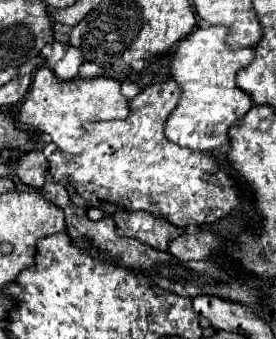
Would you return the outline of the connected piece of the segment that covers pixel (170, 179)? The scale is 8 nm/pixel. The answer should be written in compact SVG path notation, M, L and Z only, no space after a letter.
M172 80L146 86L136 98L130 100L130 114L126 120L90 122L84 126L88 148L82 154L68 156L60 150L54 150L48 156L50 176L56 182L72 184L76 194L80 194L86 200L94 196L100 202L118 206L117 210L144 210L150 212L152 216L160 216L168 220L178 228L186 228L192 224L198 226L210 224L216 222L218 218L228 216L234 208L238 208L238 204L242 204L234 180L224 170L220 170L220 164L214 158L202 152L180 148L178 144L172 144L164 138L164 122L170 116L170 112L176 108L178 98L180 98L180 90Z

